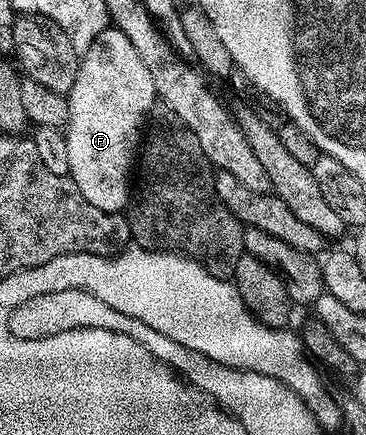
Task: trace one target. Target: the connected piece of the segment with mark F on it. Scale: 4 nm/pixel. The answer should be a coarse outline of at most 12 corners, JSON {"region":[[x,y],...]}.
{"region":[[121,29],[97,34],[67,93],[71,181],[129,203],[153,74]]}

